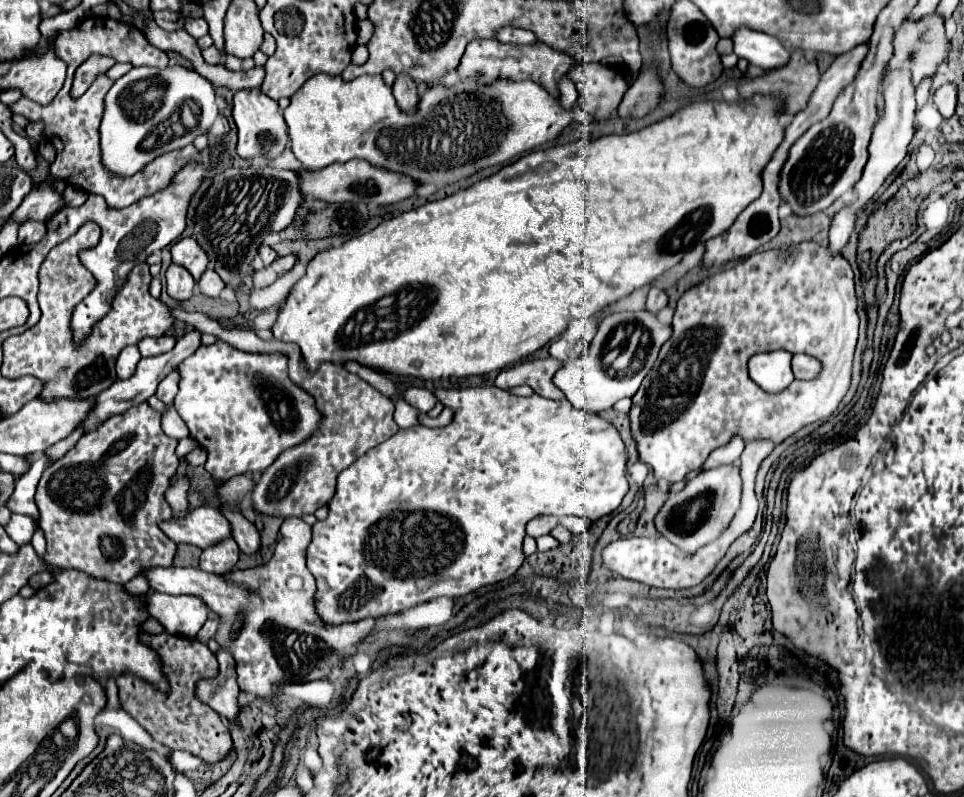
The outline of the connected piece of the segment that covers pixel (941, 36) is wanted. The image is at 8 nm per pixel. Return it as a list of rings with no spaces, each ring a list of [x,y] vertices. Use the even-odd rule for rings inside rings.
[[[931,14],[919,22],[901,22],[897,28],[893,48],[895,54],[887,68],[901,68],[903,64],[911,64],[911,72],[915,84],[927,76],[935,74],[943,56],[945,56],[945,24],[937,14]],[[909,54],[915,54],[909,60]]]

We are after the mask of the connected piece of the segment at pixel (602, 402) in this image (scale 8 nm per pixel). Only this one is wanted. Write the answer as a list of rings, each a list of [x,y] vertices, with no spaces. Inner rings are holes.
[[[617,312],[617,314],[609,314],[609,316],[605,316],[603,322],[599,324],[599,330],[597,330],[597,334],[595,334],[595,338],[593,338],[589,350],[587,350],[581,358],[563,364],[563,366],[555,372],[553,384],[565,394],[565,398],[567,398],[577,410],[583,410],[583,412],[603,412],[603,410],[609,410],[609,408],[613,408],[613,404],[615,404],[617,400],[621,400],[621,398],[625,398],[625,396],[633,396],[633,394],[637,392],[637,388],[641,386],[641,380],[643,380],[643,378],[647,376],[647,372],[651,370],[651,366],[653,366],[653,362],[657,360],[657,354],[659,354],[663,342],[669,340],[669,336],[671,336],[671,328],[663,328],[661,322],[659,322],[651,312]],[[637,322],[639,322],[643,328],[647,328],[647,332],[649,332],[649,336],[651,336],[651,348],[649,348],[649,352],[647,352],[647,358],[645,358],[641,370],[639,370],[635,376],[631,376],[631,378],[611,378],[611,376],[607,374],[607,370],[603,368],[603,364],[601,364],[603,354],[605,354],[605,352],[603,352],[603,350],[605,350],[605,342],[607,342],[607,338],[611,336],[611,332],[613,332],[619,324],[637,324]]]

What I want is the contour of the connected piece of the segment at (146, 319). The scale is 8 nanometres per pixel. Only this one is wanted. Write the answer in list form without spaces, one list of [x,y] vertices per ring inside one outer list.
[[[87,222],[73,236],[69,236],[49,252],[39,270],[39,306],[43,316],[35,328],[29,328],[27,332],[5,340],[5,364],[1,368],[1,374],[9,380],[35,376],[43,382],[43,390],[39,394],[43,402],[55,402],[61,398],[91,400],[117,380],[115,362],[125,346],[137,344],[145,336],[163,336],[173,324],[173,318],[165,304],[149,294],[151,274],[147,262],[143,262],[129,272],[125,284],[115,294],[107,316],[103,316],[95,324],[95,328],[89,336],[83,338],[83,342],[73,342],[71,314],[75,306],[95,288],[93,274],[79,264],[77,254],[81,250],[95,247],[100,237],[99,226]]]

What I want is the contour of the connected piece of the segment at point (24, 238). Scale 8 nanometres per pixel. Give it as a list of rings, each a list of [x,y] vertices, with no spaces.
[[[29,220],[29,222],[23,224],[23,228],[19,228],[19,242],[33,244],[35,240],[41,240],[43,238],[43,232],[47,232],[47,228],[45,228],[43,222]]]

